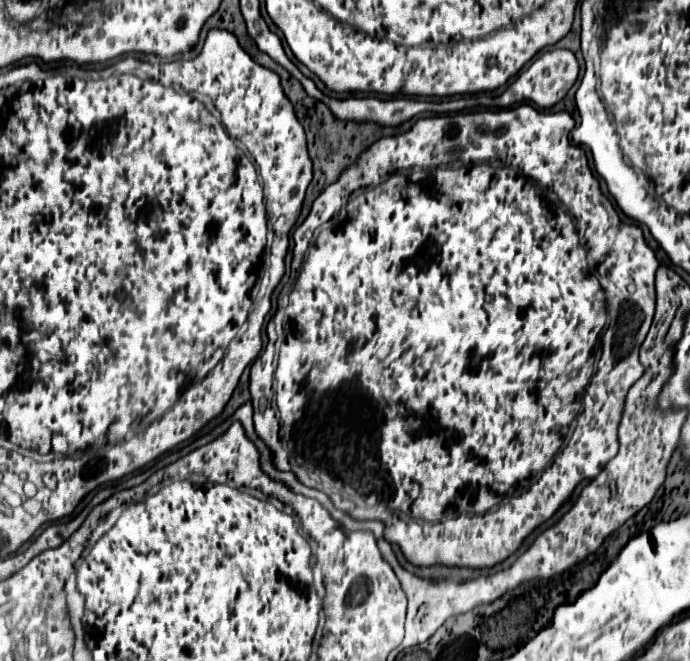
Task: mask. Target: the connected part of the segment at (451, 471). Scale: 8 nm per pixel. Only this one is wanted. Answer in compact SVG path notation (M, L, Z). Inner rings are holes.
M520 105L520 107L514 107L514 109L502 109L502 111L480 111L480 113L456 113L456 115L442 115L442 117L426 117L426 119L418 119L418 121L416 121L416 123L414 123L414 127L412 127L412 129L410 129L410 131L408 131L408 133L404 133L404 135L396 135L396 137L384 137L384 139L380 139L380 141L376 141L376 143L374 143L374 145L370 145L370 147L368 147L368 149L366 149L366 151L362 151L362 153L360 153L360 157L358 157L358 161L356 161L356 163L354 163L354 165L350 165L350 167L348 167L348 168L347 168L347 169L346 169L346 170L345 170L345 171L344 171L344 172L343 172L343 173L342 173L342 174L341 174L341 176L340 176L340 178L339 178L339 180L338 180L338 181L336 181L336 182L335 182L335 183L333 183L333 184L332 184L332 185L329 185L329 186L328 186L328 187L326 187L326 189L325 189L325 190L324 190L324 191L323 191L323 192L322 192L322 193L321 193L321 194L320 194L320 195L319 195L319 196L318 196L318 197L317 197L317 199L316 199L316 200L315 200L315 201L314 201L314 202L313 202L313 204L312 204L312 207L311 207L311 211L310 211L310 213L309 213L309 215L308 215L308 216L307 216L307 218L306 218L306 220L305 220L305 221L304 221L304 222L303 222L303 223L302 223L302 224L301 224L301 225L299 225L299 226L296 226L296 227L295 227L295 229L294 229L294 230L293 230L293 232L292 232L292 238L293 238L293 241L294 241L294 248L293 248L293 259L292 259L292 263L291 263L291 269L293 269L293 270L294 270L294 271L297 271L297 270L299 270L299 269L300 269L300 271L302 271L302 297L300 297L300 295L292 295L292 293L290 293L290 303L288 303L288 307L286 307L286 311L284 311L284 312L283 312L283 313L280 313L280 312L281 312L281 311L278 311L278 312L276 312L276 313L275 313L275 315L274 315L274 316L273 316L273 317L272 317L272 319L271 319L271 320L270 320L270 321L269 321L269 323L268 323L268 324L267 324L267 327L266 327L266 333L267 333L267 337L268 337L268 343L267 343L267 345L266 345L266 349L264 349L264 351L262 351L262 353L260 353L260 357L258 357L258 359L256 359L256 361L254 361L254 365L251 365L251 370L250 370L250 377L249 377L249 391L250 391L250 395L252 395L252 405L254 405L254 423L256 423L256 433L258 433L258 435L260 435L260 437L262 437L262 439L264 439L264 441L266 441L266 443L274 443L274 445L268 445L268 447L270 447L270 451L272 451L272 459L274 459L274 465L276 465L276 467L278 467L278 469L280 469L280 471L290 471L290 459L292 459L292 463L296 463L296 465L300 465L300 467L302 467L302 469L304 469L304 471L308 471L308 475L312 475L312 477L314 477L314 479L316 479L316 477L318 477L318 479L320 479L320 481L322 481L322 483L340 483L340 485L338 485L338 489L336 489L336 487L326 487L326 485L322 485L322 489L320 489L320 491L326 491L326 493L328 493L328 497L330 497L330 499L332 499L332 501L334 501L334 505L336 505L336 507L338 507L338 509L342 509L342 511L344 511L344 513L348 513L348 515L352 515L352 517L354 517L354 519L380 519L380 521L382 521L382 523L384 523L384 527L386 527L386 529L384 529L384 539L388 539L388 543L396 543L396 545L400 545L400 549L402 549L402 553L404 553L404 557L406 557L406 559L408 559L408 561L410 561L410 563L412 563L412 565L416 565L416 567L434 567L434 565L444 565L444 567L468 567L468 569L490 569L490 567L494 567L494 565L498 565L498 563L502 563L502 561L504 561L504 559L508 559L508 557L510 557L510 555L512 555L512 553L516 553L516 551L518 551L518 549L520 549L520 545L522 545L522 543L524 543L524 539L526 539L526 537L528 537L528 535L530 535L530 533L532 533L532 531L534 531L534 529L536 529L536 527L540 527L540 525L542 525L542 523L544 523L544 521L548 521L548 519L550 519L550 517L552 517L552 515L554 515L554 513L556 513L556 511L558 511L558 509L560 509L560 507L562 507L562 505L564 505L564 503L566 503L566 501L568 501L568 499L570 499L570 497L572 497L572 493L574 493L574 489L576 489L576 485L578 485L578 483L580 483L580 481L584 481L584 479L594 479L594 477L596 477L596 475L598 475L598 473L600 473L600 471L602 471L602 469L604 469L604 467L606 467L606 463L608 463L608 461L610 461L610 459L612 459L612 455L616 455L616 453L618 453L618 449L620 449L620 445L618 445L618 425L620 425L620 419L622 419L622 411L624 411L624 401L626 401L626 393L628 393L628 389L630 389L630 387L632 387L632 385L634 385L634 383L636 383L636 381L638 381L638 379L640 379L640 377L642 377L642 375L644 375L644 367L642 367L642 363L640 363L640 359L638 359L638 351L640 351L640 345L642 345L642 343L644 343L644 339L646 339L646 335L648 335L648 329L650 329L650 325L652 325L652 319L654 319L654 309L656 309L656 289L655 289L655 283L654 283L654 282L655 282L655 275L656 275L656 271L657 271L657 269L658 269L658 267L659 267L659 266L660 266L660 262L659 262L659 261L658 261L658 259L657 259L657 257L656 257L656 255L654 255L654 251L652 251L652 249L650 249L650 247L648 247L648 245L646 245L646 243L644 243L644 237L642 237L642 231L640 231L640 229L638 229L638 227L636 227L636 225L626 225L626 223L622 223L622 221L620 221L620 217L618 217L618 213L616 213L616 209L614 209L614 205L612 205L612 203L610 203L610 201L608 201L608 199L606 199L606 197L604 197L604 195L602 195L602 191L600 191L600 183L598 183L598 181L596 181L596 179L594 179L594 175L592 175L592 171L590 171L590 167L588 167L588 157L586 157L586 153L584 153L584 149L582 149L582 147L572 147L572 143L570 143L570 131L572 131L572 129L574 129L574 125L576 125L576 123L574 123L574 119L572 119L572 115L568 115L568 113L566 113L566 111L558 111L558 113L544 113L544 111L538 111L538 109L536 109L536 107L532 107L532 105ZM331 219L334 219L334 225L328 225L328 227L326 227L326 229L324 229L324 227L322 227L322 231L320 231L320 235L318 235L318 237L316 237L316 241L314 241L314 245L312 245L312 251L310 251L310 253L308 253L308 255L306 255L306 259L304 259L304 256L305 256L305 254L306 254L306 252L307 252L307 250L308 250L308 248L309 248L309 245L310 245L310 242L311 242L311 240L312 240L312 236L313 236L313 234L314 234L314 232L315 232L315 230L316 230L316 228L319 228L319 227L320 227L320 226L321 226L321 224L323 224L323 223L326 223L326 222L327 222L327 221L328 221L328 220L331 220ZM600 335L602 335L602 355L600 355L600 361L598 361L598 363L596 363L596 357L594 357L594 353L596 353L596 345L598 345L598 339L600 339ZM574 419L576 419L576 429L574 429L574 433L572 433L572 437L570 437L570 439L568 439L568 443L566 443L566 447L564 447L564 449L562 449L562 453L558 453L558 455L556 455L556 451L560 451L560 447L562 447L562 435L560 435L560 431L562 431L562 429L568 429L568 425L570 425L570 423L572 423L572 421L574 421ZM280 425L282 425L282 427L284 427L284 443L286 443L286 449L284 449L284 447L282 447L282 443L280 443L280 437L278 437L278 429L281 429L281 426L280 426Z

